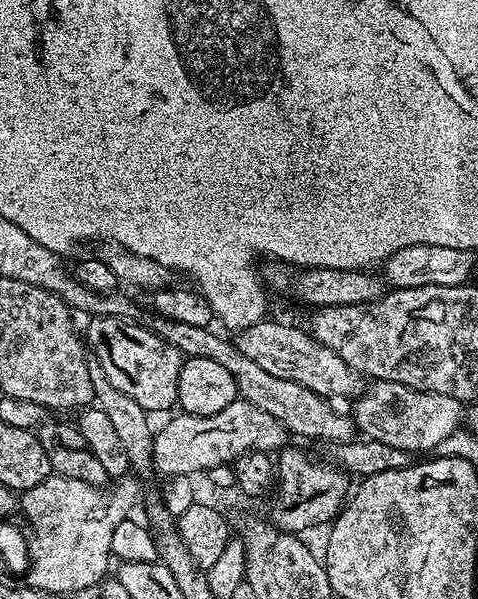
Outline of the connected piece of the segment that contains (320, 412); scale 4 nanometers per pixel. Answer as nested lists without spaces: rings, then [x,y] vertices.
[[[153,316],[150,322],[152,332],[156,333],[168,344],[172,344],[185,358],[212,359],[219,365],[226,367],[237,384],[239,396],[262,411],[278,418],[289,434],[297,433],[300,437],[313,437],[316,441],[339,443],[350,441],[357,436],[355,421],[347,412],[339,413],[331,400],[317,395],[306,387],[294,383],[290,379],[278,379],[278,375],[270,375],[258,363],[250,363],[246,355],[242,355],[231,340],[219,337],[212,327],[194,327],[187,323],[171,321],[162,316]]]

